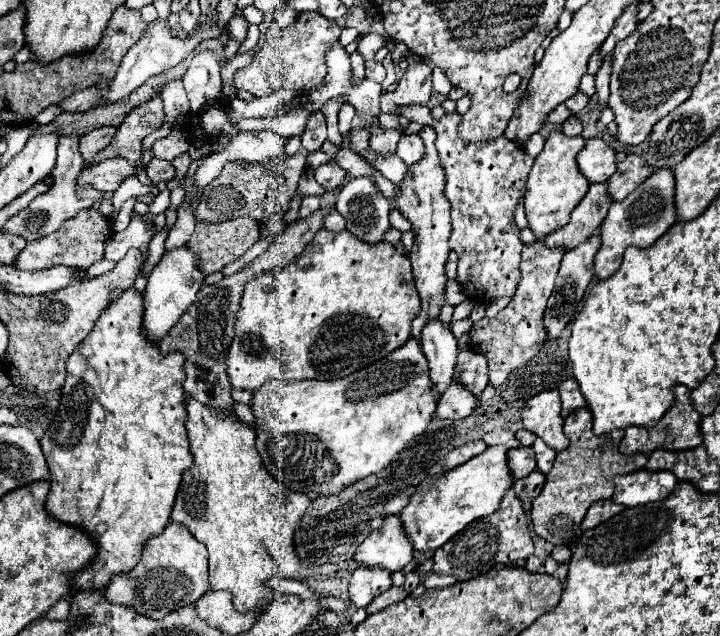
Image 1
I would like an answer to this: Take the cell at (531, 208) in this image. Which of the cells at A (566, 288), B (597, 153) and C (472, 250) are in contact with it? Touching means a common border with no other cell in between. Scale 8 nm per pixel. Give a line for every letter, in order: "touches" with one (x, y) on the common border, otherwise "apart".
A: apart
B: touches (577, 164)
C: touches (526, 178)

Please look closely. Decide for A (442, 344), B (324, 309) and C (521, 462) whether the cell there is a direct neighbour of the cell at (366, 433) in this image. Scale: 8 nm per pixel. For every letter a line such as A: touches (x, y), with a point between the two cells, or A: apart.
A: touches (429, 368)
B: touches (335, 378)
C: apart

